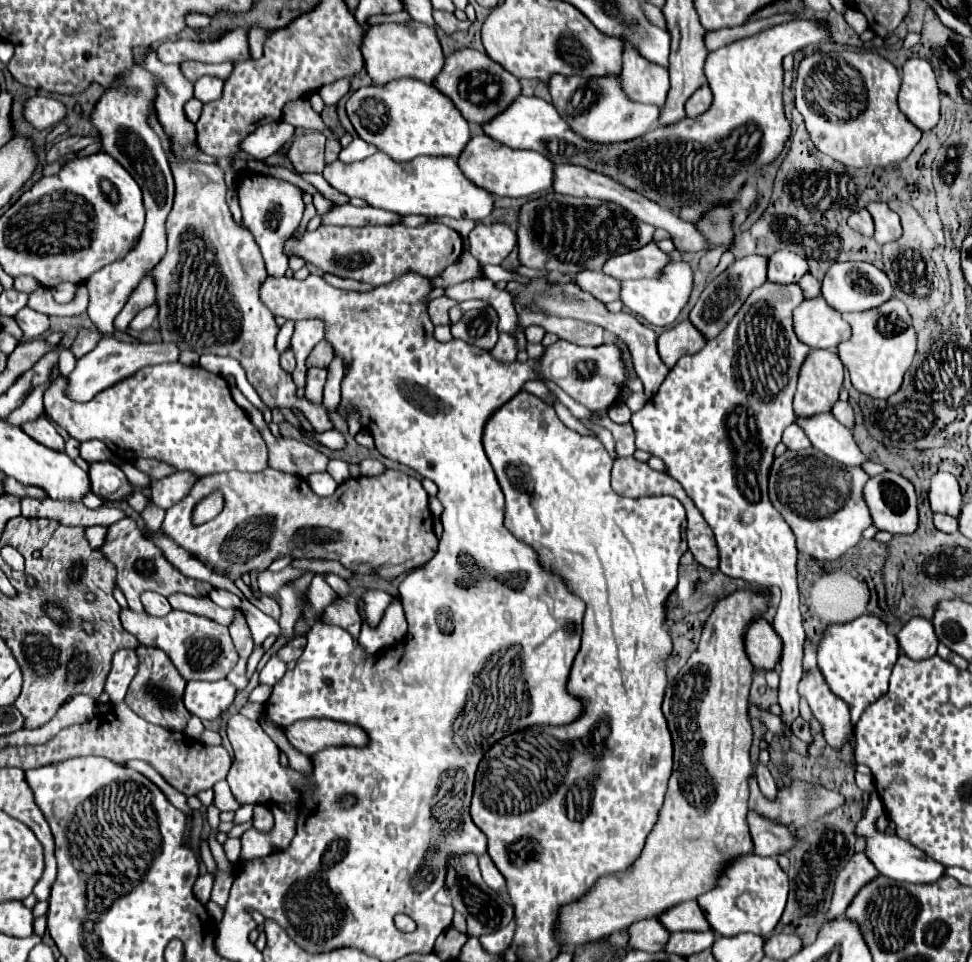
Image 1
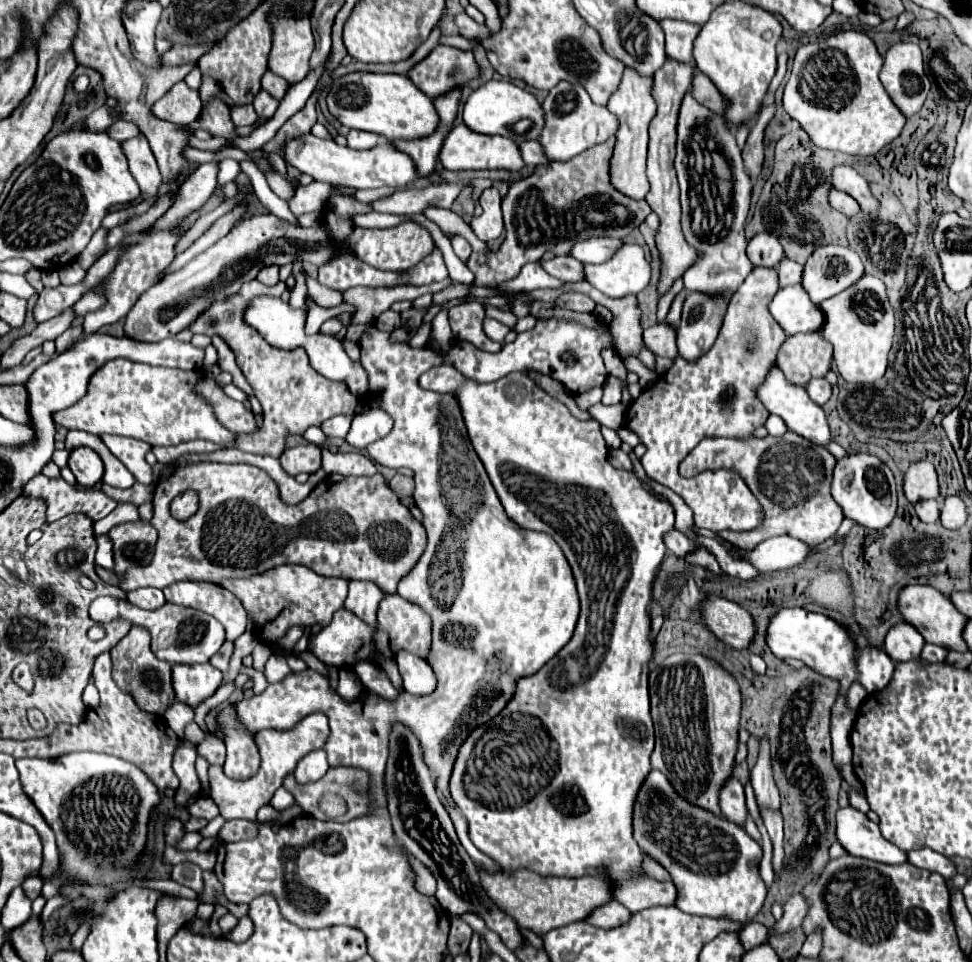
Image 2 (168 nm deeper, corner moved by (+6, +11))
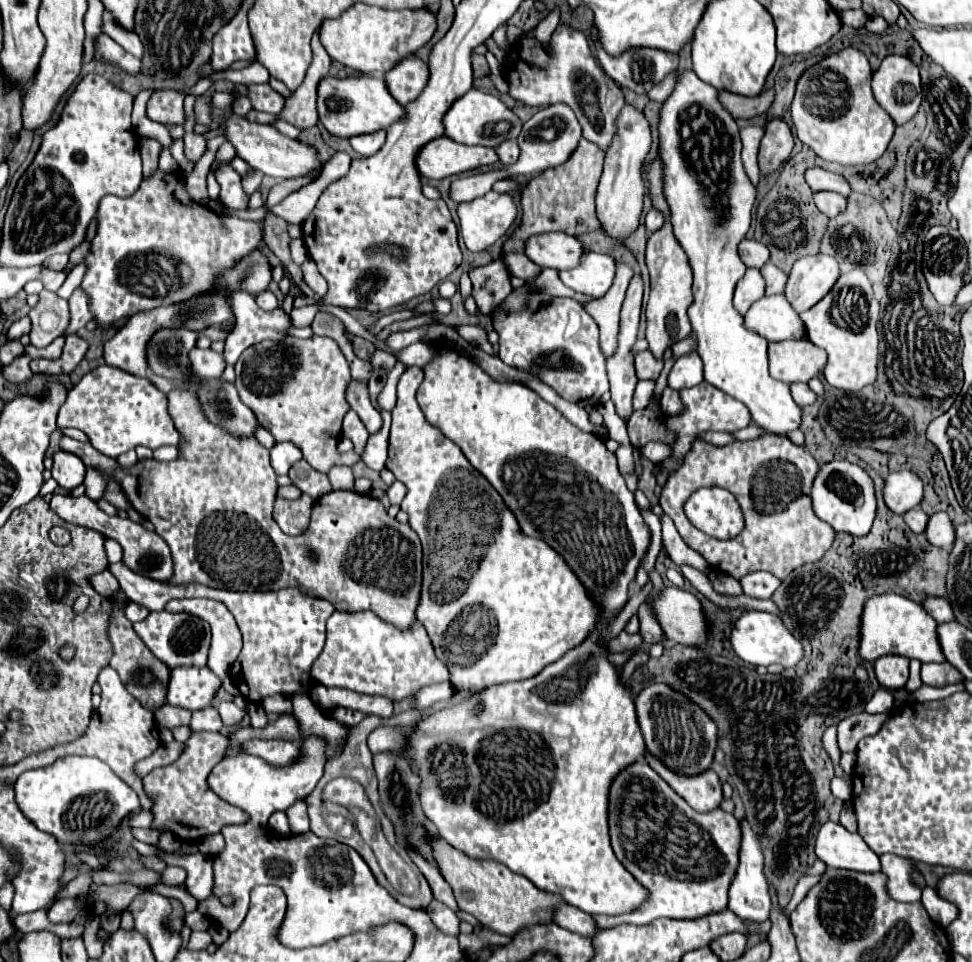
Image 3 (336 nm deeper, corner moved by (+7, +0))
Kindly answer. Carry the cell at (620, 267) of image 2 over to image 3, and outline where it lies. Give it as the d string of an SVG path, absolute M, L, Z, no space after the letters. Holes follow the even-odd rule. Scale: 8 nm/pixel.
M585 252L581 264L573 270L559 272L559 278L565 286L579 294L587 294L591 298L601 298L607 294L613 284L617 272L617 258L611 254Z

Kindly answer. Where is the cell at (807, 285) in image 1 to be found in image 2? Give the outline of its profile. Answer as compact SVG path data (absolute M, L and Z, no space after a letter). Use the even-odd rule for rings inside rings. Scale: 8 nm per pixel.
M782 259L776 267L778 271L778 281L780 281L780 287L786 287L786 285L794 285L794 283L800 283L802 281L802 265L794 263L792 259Z

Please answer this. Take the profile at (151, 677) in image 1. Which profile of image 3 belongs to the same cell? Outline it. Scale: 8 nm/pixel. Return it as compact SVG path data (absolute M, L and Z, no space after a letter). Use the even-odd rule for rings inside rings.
M115 592L115 610L113 610L113 618L111 618L111 626L109 626L109 638L111 638L111 644L113 644L113 658L109 662L109 666L113 670L117 670L117 674L121 676L121 682L123 686L129 690L131 696L135 696L141 706L145 706L147 710L157 710L161 708L165 702L167 702L167 684L169 684L169 674L171 670L161 662L157 660L153 654L149 654L149 650L145 650L145 644L137 638L131 622L125 618L123 610L125 610L125 598L119 592Z

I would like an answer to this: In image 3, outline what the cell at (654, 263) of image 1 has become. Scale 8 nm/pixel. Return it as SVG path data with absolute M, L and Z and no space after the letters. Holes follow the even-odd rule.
M539 234L527 240L525 254L543 268L555 268L555 270L571 270L581 260L581 254L585 254L585 246L581 240L569 234Z

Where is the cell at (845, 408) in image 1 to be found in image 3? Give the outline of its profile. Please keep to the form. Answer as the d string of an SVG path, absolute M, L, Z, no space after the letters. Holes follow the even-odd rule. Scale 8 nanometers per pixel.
M791 384L791 394L799 406L809 406L817 400L817 394L807 384Z

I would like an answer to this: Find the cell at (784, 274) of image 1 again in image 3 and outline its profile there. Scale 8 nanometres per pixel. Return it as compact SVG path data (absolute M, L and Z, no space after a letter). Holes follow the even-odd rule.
M743 240L739 244L739 256L745 266L761 268L765 262L769 262L769 248L757 240Z

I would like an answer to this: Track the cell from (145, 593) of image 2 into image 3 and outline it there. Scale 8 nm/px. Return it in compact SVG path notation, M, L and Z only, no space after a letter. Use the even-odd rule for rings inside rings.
M129 602L129 604L125 606L125 616L127 616L131 622L139 622L139 620L147 618L149 612L151 612L151 610L145 610L145 606L137 606L135 602Z

